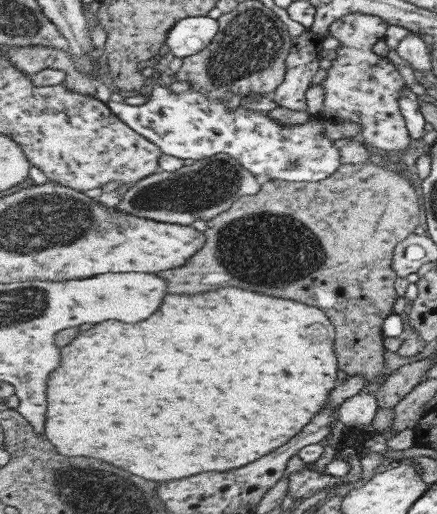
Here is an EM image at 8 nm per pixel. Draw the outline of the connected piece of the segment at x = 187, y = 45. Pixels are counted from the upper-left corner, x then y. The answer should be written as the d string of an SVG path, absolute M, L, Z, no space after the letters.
M190 16L178 20L169 30L166 45L170 56L181 59L200 53L214 41L220 31L218 19L209 16Z

